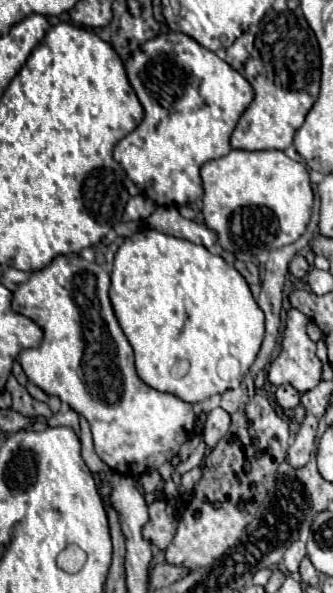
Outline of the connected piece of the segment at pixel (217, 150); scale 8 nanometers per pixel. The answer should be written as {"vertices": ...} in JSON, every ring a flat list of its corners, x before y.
{"vertices":[[172,31,154,37,144,45,138,45,124,61,124,67,128,73,128,81,144,107,144,119,114,147,114,159,122,165,126,175,140,189,140,193,150,197,156,205,180,207,196,201,202,195,200,167,206,161,228,155,228,151,232,149,230,135,240,115,254,99,250,83,216,53,204,49,192,37]]}

